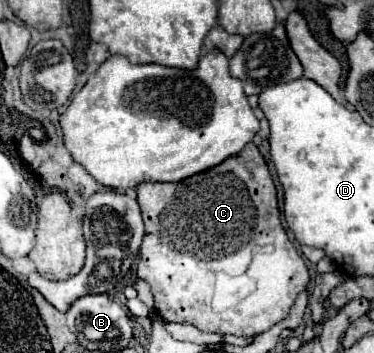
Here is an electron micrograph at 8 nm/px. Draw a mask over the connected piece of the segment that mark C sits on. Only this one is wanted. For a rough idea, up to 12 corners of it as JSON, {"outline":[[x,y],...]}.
{"outline":[[254,142],[142,182],[162,320],[258,336],[308,268]]}

